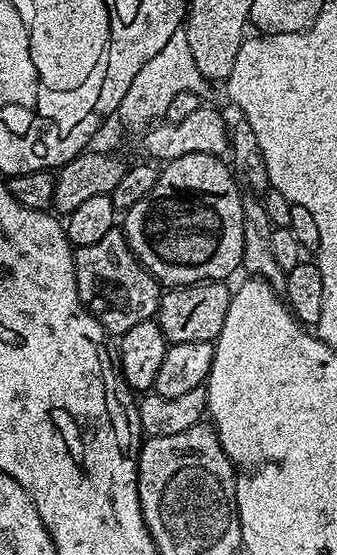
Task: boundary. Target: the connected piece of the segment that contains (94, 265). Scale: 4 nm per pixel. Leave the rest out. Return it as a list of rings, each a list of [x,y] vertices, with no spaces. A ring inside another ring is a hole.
[[[115,228],[95,244],[76,247],[73,255],[79,300],[103,324],[105,333],[120,336],[135,324],[150,321],[156,315],[163,287],[139,264],[125,239],[125,231]]]

